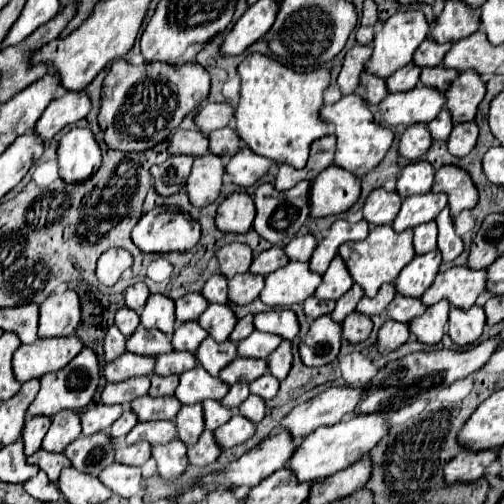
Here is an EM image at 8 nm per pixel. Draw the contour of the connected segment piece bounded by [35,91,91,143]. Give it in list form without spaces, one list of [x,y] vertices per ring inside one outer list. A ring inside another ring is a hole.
[[[65,91],[55,101],[49,103],[49,107],[35,125],[35,133],[43,139],[43,143],[49,143],[53,135],[57,135],[63,127],[83,119],[89,113],[89,109],[91,109],[91,101],[87,99],[85,91],[81,93]]]

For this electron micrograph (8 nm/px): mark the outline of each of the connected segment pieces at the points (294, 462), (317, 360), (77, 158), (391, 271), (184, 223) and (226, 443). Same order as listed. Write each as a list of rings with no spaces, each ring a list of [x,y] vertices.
[[[383,413],[349,415],[333,427],[315,429],[295,449],[287,467],[293,471],[293,475],[297,477],[299,483],[315,483],[315,481],[325,479],[341,469],[347,469],[349,465],[357,463],[367,451],[371,451],[377,445],[377,441],[387,433],[385,419],[387,419],[387,415],[383,415]]]
[[[329,315],[315,319],[309,333],[299,343],[301,363],[307,367],[321,367],[333,363],[341,347],[341,325],[331,321]]]
[[[71,129],[57,149],[59,177],[65,183],[81,183],[101,167],[101,149],[89,129]]]
[[[391,225],[371,227],[369,235],[363,241],[343,243],[339,247],[339,257],[343,259],[353,281],[363,289],[365,297],[375,297],[383,283],[391,283],[397,273],[415,257],[413,251],[413,231],[407,229],[403,233],[395,233]]]
[[[157,207],[141,217],[133,227],[131,239],[143,253],[189,251],[197,245],[201,227],[187,213],[169,213],[167,207]]]
[[[233,411],[233,417],[229,419],[229,423],[215,429],[213,437],[221,449],[229,449],[251,439],[253,433],[255,433],[255,425],[249,419],[241,417],[237,411]]]

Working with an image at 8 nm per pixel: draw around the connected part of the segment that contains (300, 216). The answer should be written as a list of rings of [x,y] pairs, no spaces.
[[[301,181],[287,191],[277,191],[271,183],[263,183],[255,191],[255,207],[257,215],[253,221],[253,229],[269,243],[283,243],[293,239],[305,225],[309,217],[309,181]]]

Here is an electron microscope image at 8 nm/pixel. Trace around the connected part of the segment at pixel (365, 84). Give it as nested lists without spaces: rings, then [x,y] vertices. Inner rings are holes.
[[[363,73],[363,75],[361,75],[361,87],[365,89],[365,91],[361,93],[361,97],[365,97],[367,105],[371,105],[371,107],[379,105],[379,101],[383,101],[385,95],[387,95],[385,81],[379,79],[379,77],[373,77],[373,75],[369,75],[369,73]]]

